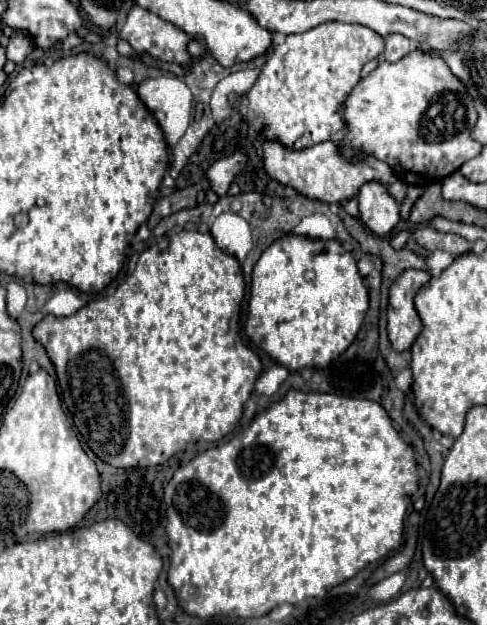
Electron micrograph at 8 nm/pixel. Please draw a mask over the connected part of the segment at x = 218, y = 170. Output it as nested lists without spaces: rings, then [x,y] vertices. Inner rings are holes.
[[[236,151],[232,157],[224,157],[224,159],[216,161],[216,163],[208,169],[206,177],[208,177],[210,187],[214,189],[216,195],[220,195],[220,197],[226,195],[226,189],[228,189],[230,183],[234,181],[236,173],[238,173],[240,169],[244,169],[246,161],[248,161],[246,153]]]

